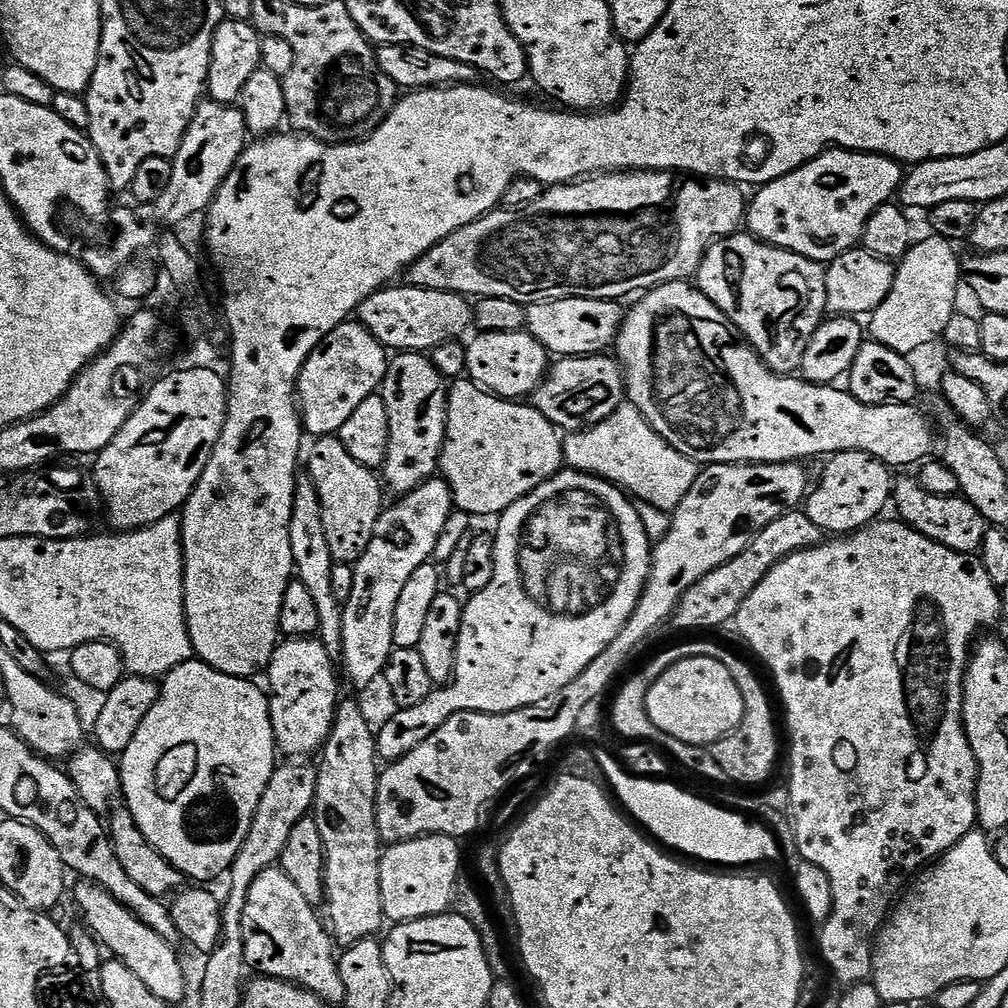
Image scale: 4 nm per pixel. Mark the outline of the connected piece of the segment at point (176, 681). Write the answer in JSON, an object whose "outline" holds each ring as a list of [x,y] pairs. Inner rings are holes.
{"outline":[[[199,658],[187,660],[186,663],[182,663],[181,666],[163,677],[157,701],[142,720],[138,732],[134,734],[133,741],[118,760],[122,800],[124,796],[123,803],[130,810],[130,814],[134,814],[134,822],[138,822],[138,830],[142,830],[142,834],[146,834],[150,846],[154,846],[154,850],[158,850],[158,854],[166,857],[185,878],[192,882],[208,882],[204,880],[212,880],[215,876],[222,875],[223,872],[225,875],[231,869],[238,850],[242,850],[242,842],[246,842],[246,834],[250,834],[250,826],[254,822],[258,802],[278,764],[278,759],[276,760],[278,749],[273,734],[273,723],[270,722],[267,693],[261,685],[258,687],[254,683],[256,682],[247,677],[226,675],[221,671],[215,671]]]}

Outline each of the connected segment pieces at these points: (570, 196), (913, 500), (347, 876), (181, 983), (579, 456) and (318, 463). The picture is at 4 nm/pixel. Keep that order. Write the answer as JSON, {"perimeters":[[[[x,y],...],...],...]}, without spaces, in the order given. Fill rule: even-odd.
{"perimeters":[[[[629,170],[626,172],[605,172],[592,174],[587,178],[581,178],[570,184],[558,184],[549,187],[538,198],[538,202],[530,202],[525,208],[507,209],[497,207],[485,216],[480,216],[474,222],[454,230],[438,246],[426,250],[422,258],[418,258],[408,267],[406,280],[413,288],[425,288],[426,290],[442,290],[443,292],[456,292],[465,298],[510,298],[514,302],[525,306],[537,304],[539,300],[561,300],[562,298],[594,298],[595,300],[623,301],[623,296],[631,292],[643,293],[645,290],[656,288],[660,284],[669,284],[675,280],[687,281],[695,277],[700,269],[702,258],[708,252],[708,247],[725,236],[731,236],[745,223],[746,220],[746,196],[737,185],[727,180],[714,180],[711,178],[689,178],[684,174],[674,172],[638,172]]],[[[897,479],[892,490],[892,500],[894,501],[894,508],[896,504],[897,513],[895,512],[895,515],[903,523],[910,525],[926,538],[930,538],[950,550],[965,554],[976,554],[984,545],[984,539],[990,525],[985,520],[984,515],[959,494],[955,496],[930,494],[921,486],[919,479]]],[[[341,699],[332,732],[320,758],[314,819],[318,834],[322,834],[324,847],[326,920],[333,941],[345,949],[363,940],[379,937],[380,927],[386,924],[380,881],[382,841],[376,821],[376,732],[367,714],[354,701]]],[[[80,880],[76,888],[76,904],[84,915],[83,925],[88,932],[99,941],[115,959],[134,970],[138,978],[154,995],[162,998],[170,1006],[176,1003],[188,992],[188,980],[184,977],[184,968],[176,957],[176,948],[162,938],[162,934],[154,934],[146,922],[142,922],[133,912],[126,910],[118,898],[114,898],[102,886],[93,884],[90,880]]],[[[627,402],[620,404],[610,418],[595,424],[593,428],[584,428],[581,432],[570,432],[563,437],[564,462],[571,471],[583,474],[587,468],[594,470],[594,476],[601,481],[609,480],[612,484],[617,484],[620,488],[625,488],[628,492],[633,492],[637,496],[636,500],[641,504],[649,504],[657,507],[666,513],[673,513],[676,507],[690,494],[690,486],[694,486],[698,475],[698,465],[696,461],[683,456],[670,442],[666,442],[646,422],[646,418],[635,406]]],[[[335,435],[321,436],[313,444],[316,445],[313,446],[312,453],[309,456],[307,453],[306,456],[306,472],[312,477],[318,490],[318,498],[322,502],[322,526],[326,526],[326,542],[330,542],[330,554],[335,563],[355,565],[362,554],[366,554],[370,538],[374,538],[374,526],[378,526],[380,513],[386,507],[381,477],[373,469],[362,466],[362,462],[354,459],[350,450],[346,450],[346,446],[342,446]]]]}

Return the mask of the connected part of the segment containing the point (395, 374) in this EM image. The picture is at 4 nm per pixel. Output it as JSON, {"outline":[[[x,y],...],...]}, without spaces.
{"outline":[[[401,352],[391,357],[378,394],[386,402],[386,418],[390,422],[388,453],[384,459],[382,480],[389,489],[392,487],[396,494],[413,492],[437,475],[444,438],[448,434],[448,390],[446,377],[436,369],[431,355],[423,352]]]}

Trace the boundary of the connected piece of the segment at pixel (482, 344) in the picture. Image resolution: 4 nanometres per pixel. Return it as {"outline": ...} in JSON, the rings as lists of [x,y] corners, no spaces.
{"outline":[[[526,330],[518,332],[480,332],[472,341],[467,341],[467,375],[487,388],[494,396],[503,396],[513,402],[531,397],[548,375],[550,354]]]}

